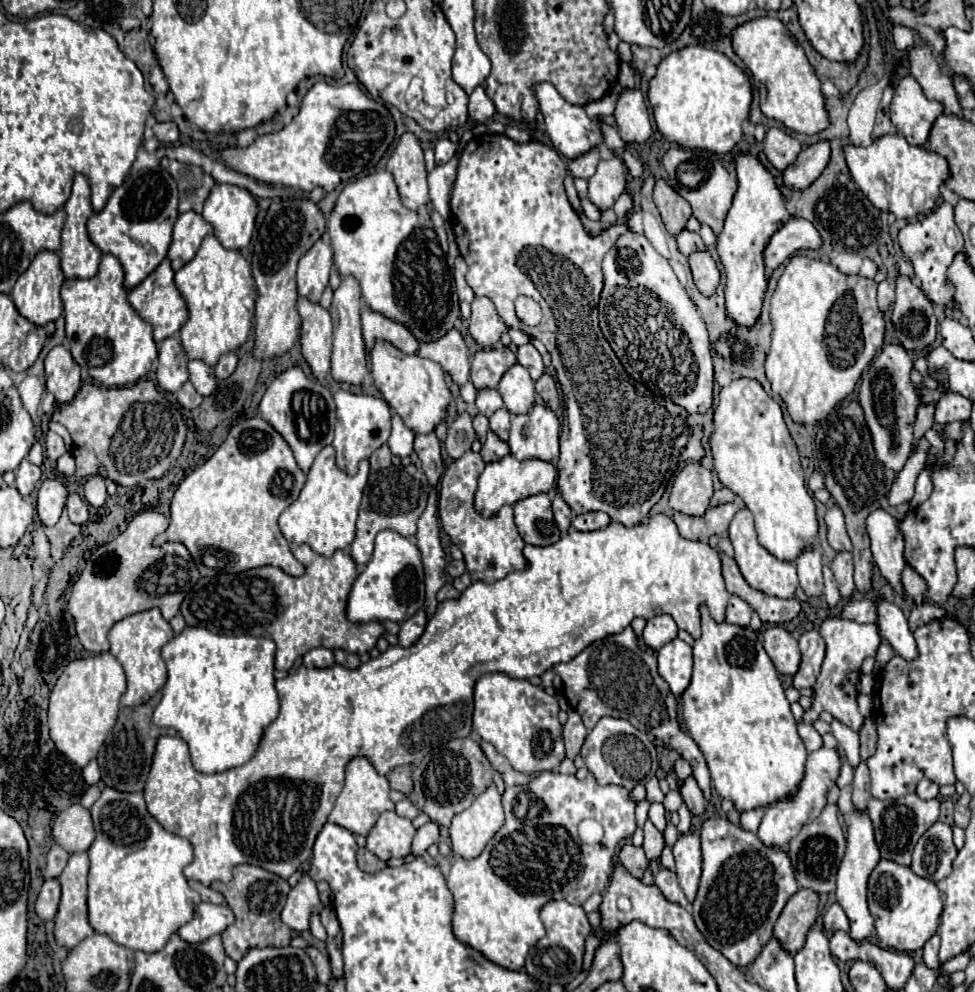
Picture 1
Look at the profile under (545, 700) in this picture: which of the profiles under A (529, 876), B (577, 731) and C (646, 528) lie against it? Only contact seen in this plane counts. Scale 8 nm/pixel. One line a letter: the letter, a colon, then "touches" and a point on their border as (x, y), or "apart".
A: touches (544, 771)
B: touches (563, 741)
C: touches (474, 688)

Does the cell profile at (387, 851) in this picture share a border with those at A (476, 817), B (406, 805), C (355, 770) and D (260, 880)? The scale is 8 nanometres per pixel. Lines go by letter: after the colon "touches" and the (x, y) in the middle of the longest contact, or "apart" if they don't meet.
A: apart
B: touches (402, 816)
C: touches (377, 819)
D: apart

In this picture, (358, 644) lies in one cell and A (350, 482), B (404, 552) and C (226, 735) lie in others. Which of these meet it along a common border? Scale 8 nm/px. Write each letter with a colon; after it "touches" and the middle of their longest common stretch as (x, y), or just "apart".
A: touches (316, 551)
B: touches (346, 604)
C: touches (240, 634)

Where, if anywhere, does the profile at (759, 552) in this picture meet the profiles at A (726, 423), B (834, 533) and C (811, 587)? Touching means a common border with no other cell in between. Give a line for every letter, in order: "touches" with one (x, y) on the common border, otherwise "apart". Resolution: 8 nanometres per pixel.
A: touches (758, 540)
B: apart
C: touches (797, 574)

